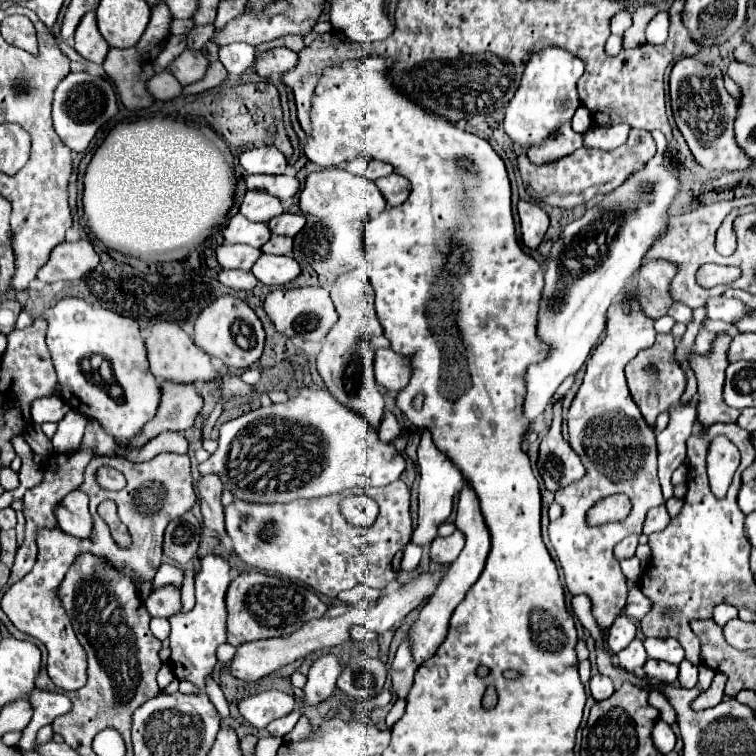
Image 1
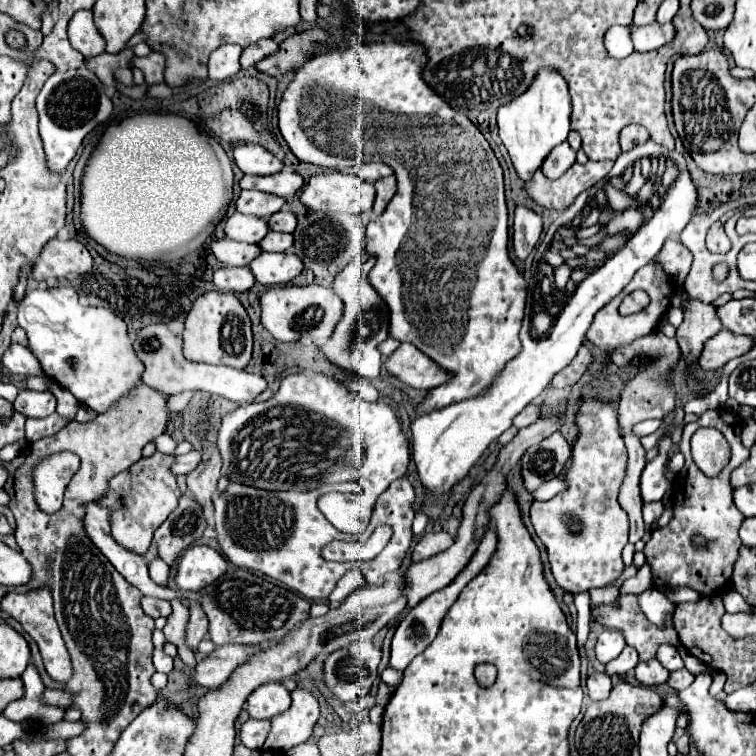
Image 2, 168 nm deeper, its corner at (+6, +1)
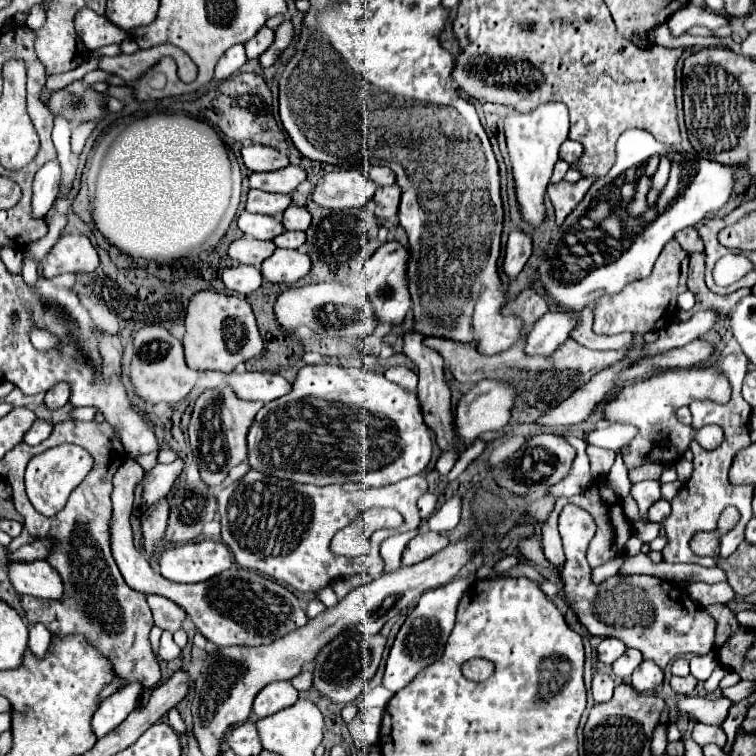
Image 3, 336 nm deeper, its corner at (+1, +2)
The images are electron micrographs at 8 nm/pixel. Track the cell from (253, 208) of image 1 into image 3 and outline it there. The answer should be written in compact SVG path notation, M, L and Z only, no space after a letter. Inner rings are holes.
M249 190L247 210L255 214L283 214L291 206L291 196L287 194L271 194L263 190Z

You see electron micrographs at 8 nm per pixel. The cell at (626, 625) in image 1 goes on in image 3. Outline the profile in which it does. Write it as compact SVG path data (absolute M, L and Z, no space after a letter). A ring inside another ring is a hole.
M603 638L599 648L597 648L597 658L601 664L613 664L623 652L625 652L625 644L621 640L615 640L615 638Z

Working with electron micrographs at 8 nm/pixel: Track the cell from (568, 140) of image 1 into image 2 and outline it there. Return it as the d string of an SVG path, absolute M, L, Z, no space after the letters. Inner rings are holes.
M562 143L556 149L552 149L550 157L546 157L546 163L542 165L542 173L548 179L558 179L574 165L574 161L576 161L576 153L572 153L572 147L568 143Z

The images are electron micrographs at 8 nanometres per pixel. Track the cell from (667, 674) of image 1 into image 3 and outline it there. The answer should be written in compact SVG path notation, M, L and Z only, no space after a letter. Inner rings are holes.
M645 660L641 662L641 666L633 672L631 676L631 686L639 692L647 692L647 690L655 690L665 678L665 672L653 664L651 660Z

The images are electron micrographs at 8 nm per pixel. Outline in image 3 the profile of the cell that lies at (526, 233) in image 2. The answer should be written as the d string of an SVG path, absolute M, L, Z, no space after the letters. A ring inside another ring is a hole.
M511 230L507 248L505 248L505 260L503 260L503 270L507 276L517 276L523 266L527 264L529 256L533 252L533 240L529 232L523 230Z

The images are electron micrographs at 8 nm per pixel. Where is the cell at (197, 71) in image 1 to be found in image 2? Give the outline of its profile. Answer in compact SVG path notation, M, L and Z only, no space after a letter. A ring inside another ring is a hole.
M152 51L146 57L134 57L130 65L144 73L144 79L146 79L148 85L164 83L164 65L166 65L166 61L164 61L162 53Z

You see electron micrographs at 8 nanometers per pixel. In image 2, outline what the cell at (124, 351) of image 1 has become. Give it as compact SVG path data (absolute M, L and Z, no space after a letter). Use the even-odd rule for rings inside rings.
M72 287L66 289L32 289L18 303L18 327L26 331L28 349L42 365L42 371L66 387L80 405L96 413L108 411L112 401L118 401L122 393L128 393L140 379L142 365L132 349L132 341L126 333L126 323L104 307L84 307L78 303L78 293Z

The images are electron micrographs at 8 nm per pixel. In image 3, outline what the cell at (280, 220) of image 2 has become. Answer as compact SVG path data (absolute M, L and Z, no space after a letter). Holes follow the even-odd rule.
M291 204L285 212L283 212L283 226L285 230L307 230L311 224L311 214L301 208Z

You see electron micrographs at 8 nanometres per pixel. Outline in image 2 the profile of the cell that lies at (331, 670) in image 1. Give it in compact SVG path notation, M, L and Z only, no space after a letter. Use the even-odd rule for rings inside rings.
M308 689L292 691L292 705L288 711L270 719L272 729L266 737L266 751L288 751L306 743L318 721L318 701Z

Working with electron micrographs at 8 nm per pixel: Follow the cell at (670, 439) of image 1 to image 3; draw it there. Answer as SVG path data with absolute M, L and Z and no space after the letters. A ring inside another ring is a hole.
M643 480L639 484L633 484L631 494L639 504L641 516L645 518L645 512L649 510L649 506L661 498L661 482L659 480Z

